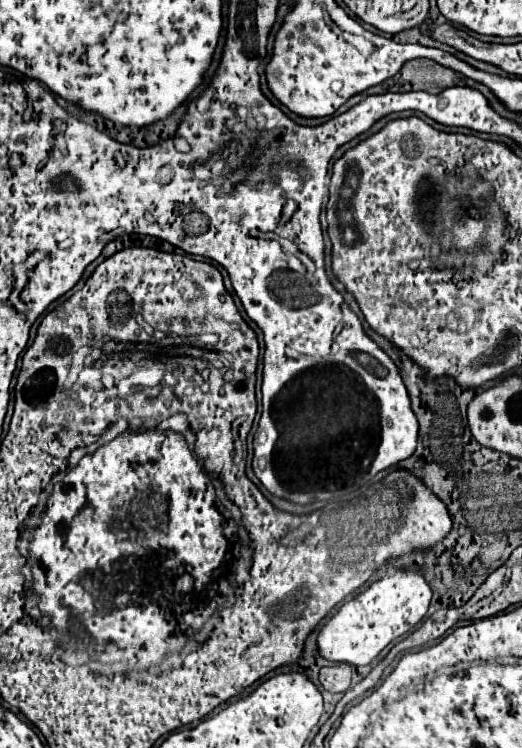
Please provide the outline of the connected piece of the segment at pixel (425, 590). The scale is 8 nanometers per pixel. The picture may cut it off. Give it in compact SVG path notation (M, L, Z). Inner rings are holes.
M421 567L389 569L379 581L371 583L367 591L343 603L323 625L317 635L317 653L333 663L369 665L393 639L413 629L425 617L431 595L431 587L425 581Z

